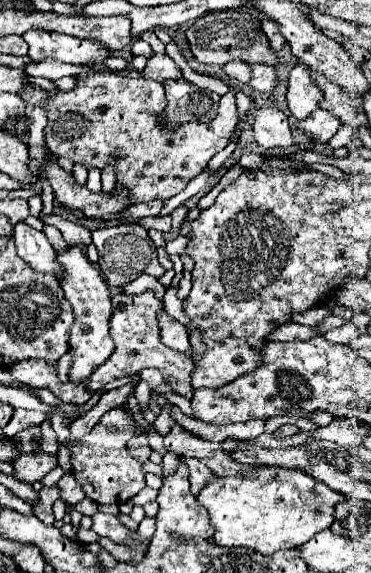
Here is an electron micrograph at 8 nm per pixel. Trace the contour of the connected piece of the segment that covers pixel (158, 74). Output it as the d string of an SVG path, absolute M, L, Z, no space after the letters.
M156 53L154 57L148 59L148 65L144 67L144 71L140 75L146 79L154 79L154 81L162 83L168 77L172 77L172 79L182 77L182 71L176 67L176 63L166 53Z

